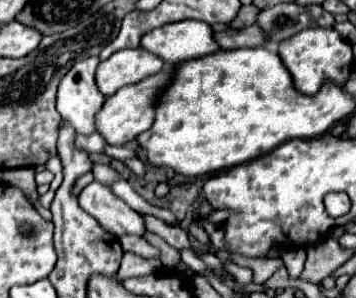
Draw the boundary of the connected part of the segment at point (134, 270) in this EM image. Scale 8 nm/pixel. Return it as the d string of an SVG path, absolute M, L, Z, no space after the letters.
M126 252L124 258L122 258L122 264L120 264L120 270L118 270L118 278L122 282L122 278L128 278L128 276L140 276L140 274L150 274L154 270L158 270L162 266L160 260L144 260L142 256L136 256L136 254L130 254Z

